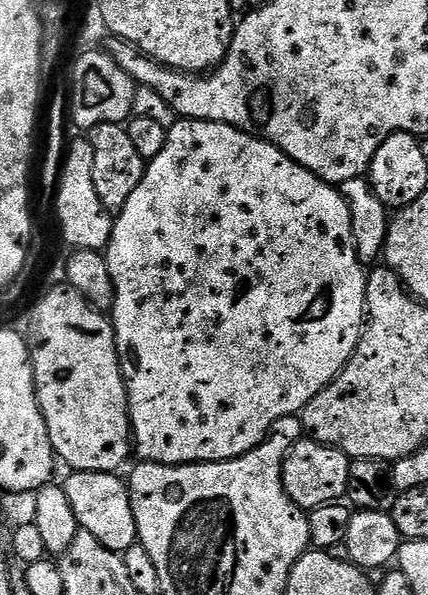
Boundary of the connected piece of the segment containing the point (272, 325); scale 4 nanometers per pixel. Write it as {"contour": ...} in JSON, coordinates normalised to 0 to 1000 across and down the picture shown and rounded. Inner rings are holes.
{"contour":[[[432,198],[411,203],[409,210],[393,217],[386,249],[376,249],[376,255],[367,255],[367,262],[343,272],[343,286],[334,292],[329,309],[320,309],[311,329],[301,329],[292,350],[276,355],[273,365],[266,368],[245,432],[255,444],[255,464],[264,464],[264,484],[269,486],[269,509],[255,523],[255,533],[259,548],[269,553],[269,583],[278,600],[278,617],[297,647],[297,691],[306,696],[311,756],[318,765],[327,763],[322,768],[336,776],[364,776],[388,783],[444,783],[449,776],[533,776],[540,770],[558,770],[568,763],[579,763],[591,751],[607,750],[614,738],[631,729],[633,716],[650,703],[678,703],[696,697],[811,617],[813,605],[829,597],[829,587],[839,583],[839,568],[853,553],[860,455],[834,430],[834,417],[825,403],[825,376],[815,370],[815,343],[806,343],[799,324],[776,308],[750,303],[731,289],[703,282],[703,276],[694,276],[675,262],[666,262],[666,255],[657,255],[617,232],[596,232],[586,225],[572,224],[570,218],[556,218],[535,208]]]}

